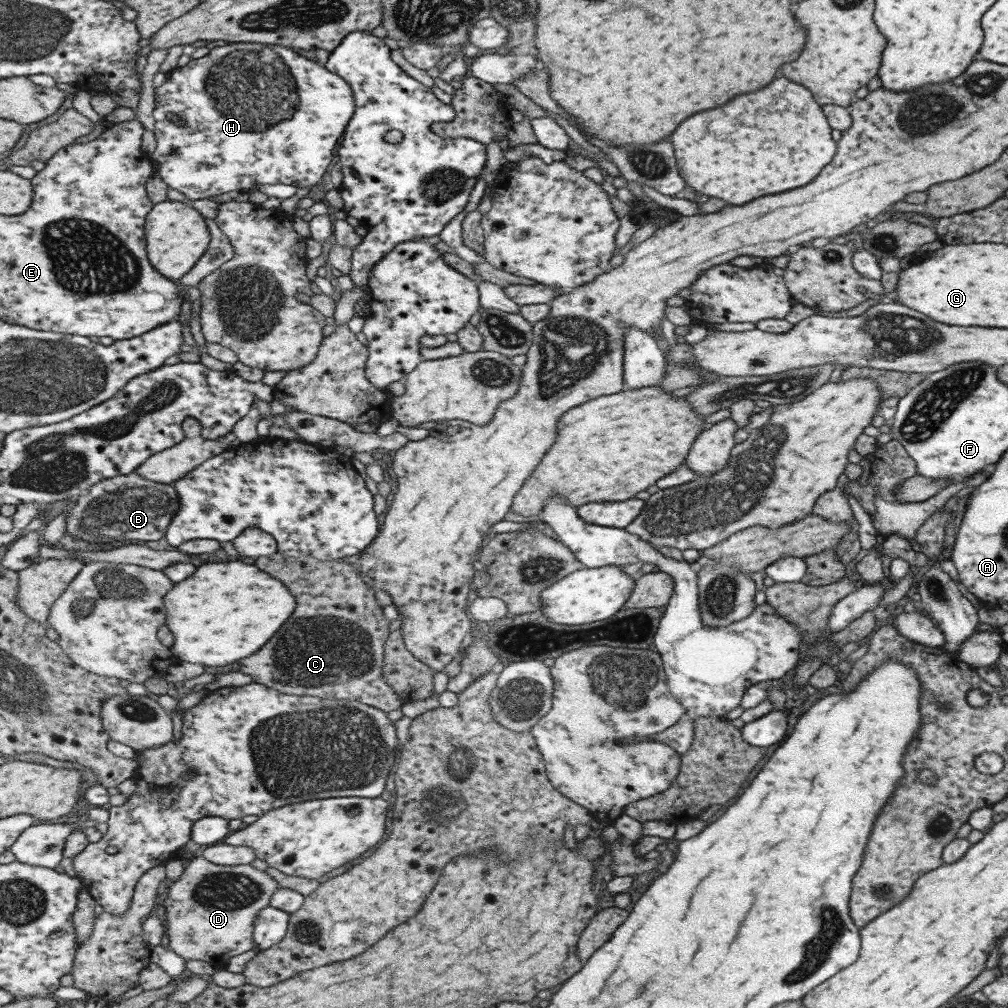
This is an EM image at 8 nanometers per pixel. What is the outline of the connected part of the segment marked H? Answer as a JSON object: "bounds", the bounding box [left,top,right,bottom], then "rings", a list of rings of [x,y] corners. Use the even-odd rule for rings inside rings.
{"bounds":[150,42,355,201],"rings":[[[238,42],[226,43],[211,49],[206,56],[197,60],[190,60],[183,68],[175,68],[167,74],[166,81],[156,90],[156,108],[154,110],[157,126],[155,135],[157,146],[150,154],[156,168],[157,175],[169,186],[186,196],[186,201],[209,199],[233,190],[247,191],[256,184],[288,184],[296,187],[313,186],[317,184],[323,174],[329,170],[333,162],[335,142],[343,136],[345,128],[355,110],[353,93],[347,85],[347,80],[337,73],[329,72],[326,66],[319,62],[309,60],[307,56],[299,56],[291,47],[281,45],[268,45],[265,43]],[[170,114],[178,114],[183,119],[183,124],[175,124],[169,120]]]}

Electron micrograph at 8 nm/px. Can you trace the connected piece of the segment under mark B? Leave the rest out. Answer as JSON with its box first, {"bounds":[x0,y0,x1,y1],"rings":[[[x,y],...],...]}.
{"bounds":[65,473,180,544],"rings":[[[136,473],[119,475],[102,480],[83,492],[68,516],[68,532],[65,536],[95,544],[161,540],[166,536],[180,506],[178,489],[174,483],[147,480],[145,476]]]}

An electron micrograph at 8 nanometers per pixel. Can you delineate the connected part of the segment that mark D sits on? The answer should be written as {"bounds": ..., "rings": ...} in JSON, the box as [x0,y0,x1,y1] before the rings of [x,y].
{"bounds":[162,856,280,967],"rings":[[[201,856],[187,862],[183,874],[170,883],[168,889],[168,894],[162,899],[166,909],[164,928],[168,933],[168,946],[185,960],[203,960],[213,966],[223,967],[231,960],[231,956],[249,952],[257,946],[254,930],[258,914],[270,906],[280,886],[270,873],[259,871],[249,864],[223,866]]]}

